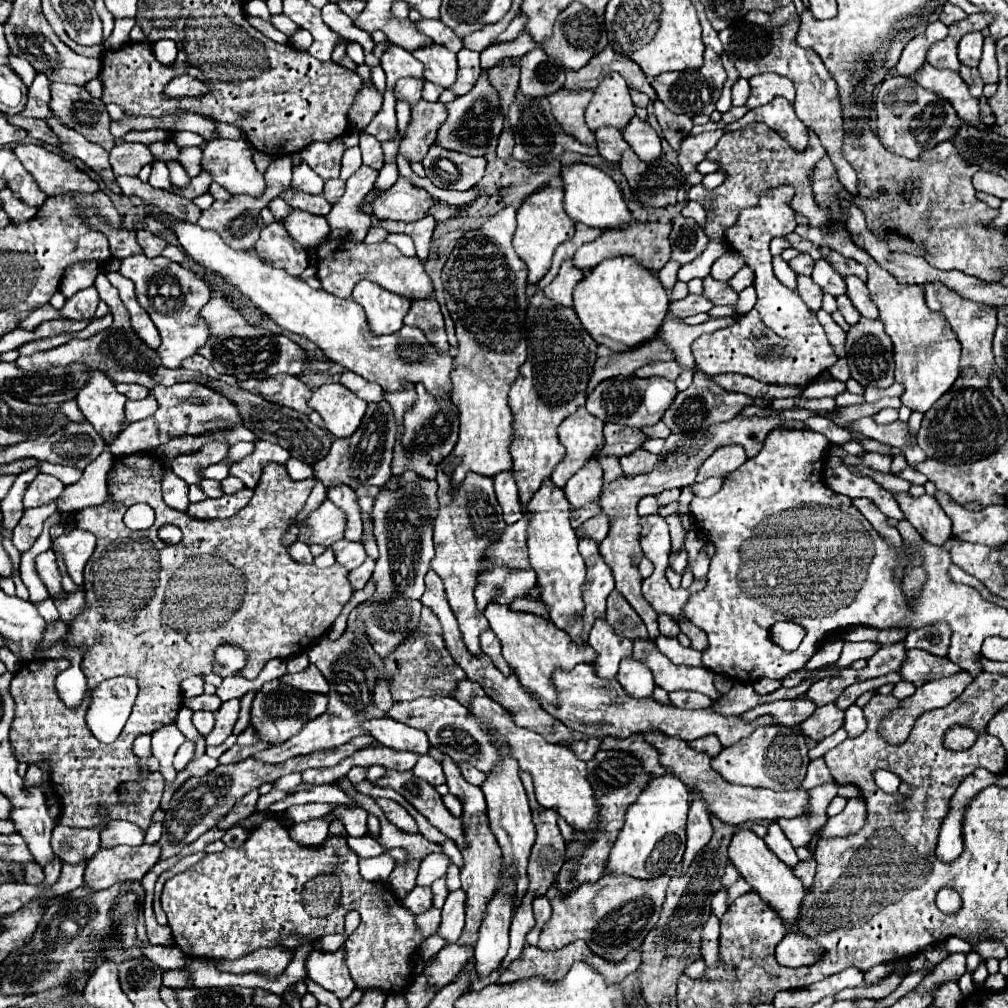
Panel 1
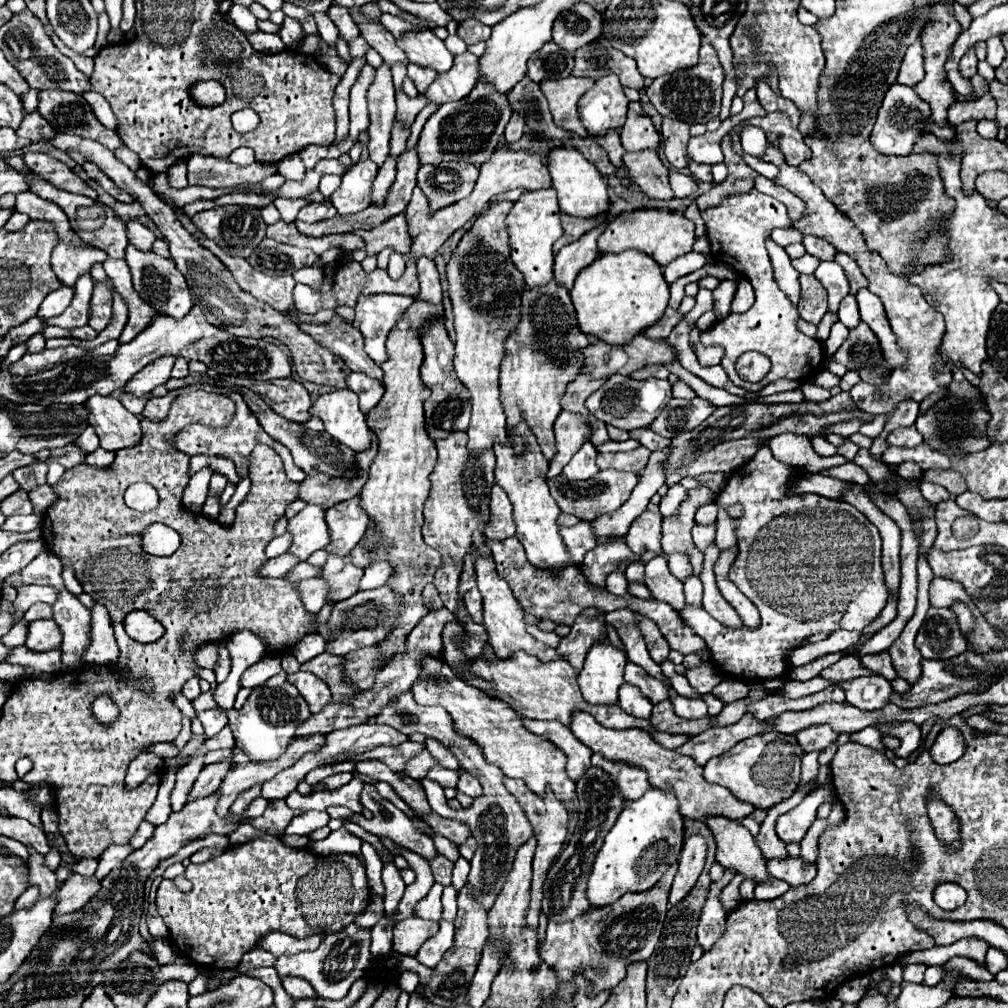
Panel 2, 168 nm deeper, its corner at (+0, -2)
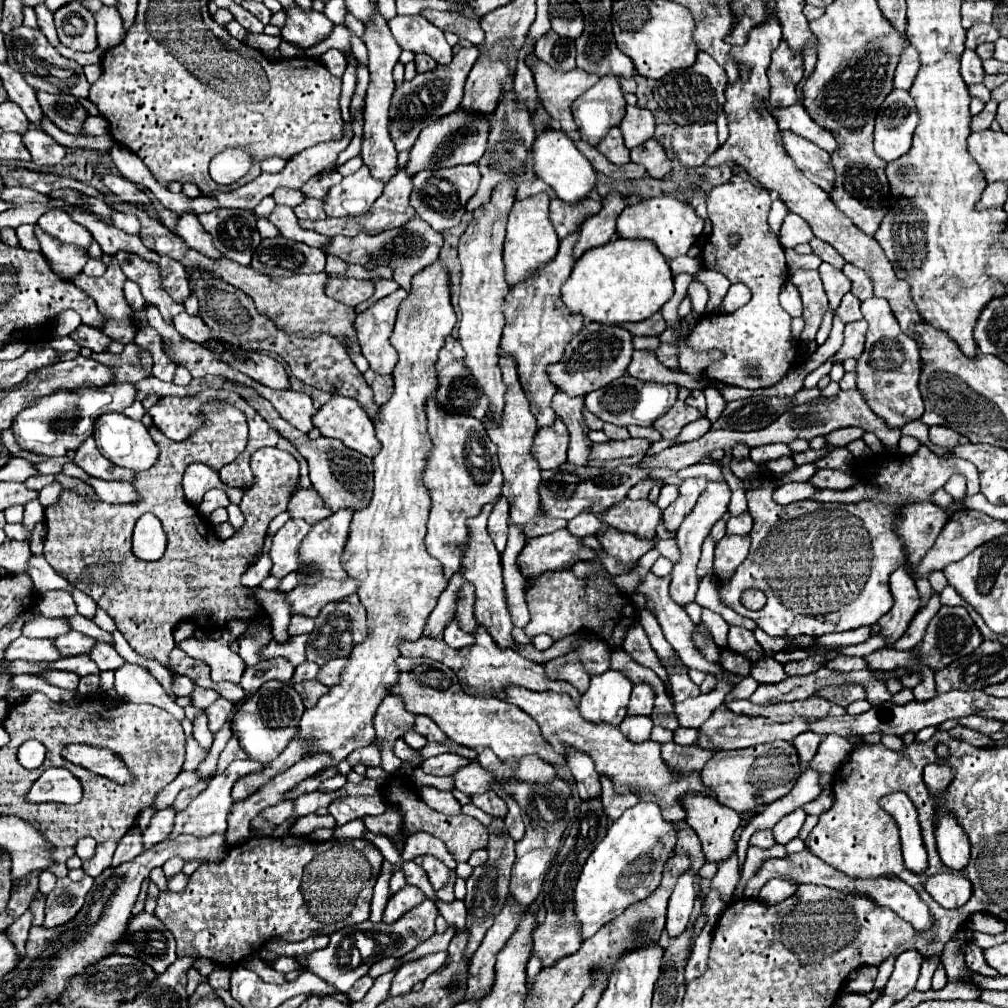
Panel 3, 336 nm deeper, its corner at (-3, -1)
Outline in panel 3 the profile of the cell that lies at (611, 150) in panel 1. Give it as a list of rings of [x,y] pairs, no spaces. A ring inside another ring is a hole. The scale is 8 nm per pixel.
[[[612,127],[612,129],[608,131],[608,135],[600,141],[600,145],[596,145],[596,149],[598,149],[608,161],[612,161],[614,165],[626,165],[626,163],[630,161],[630,151],[626,149],[618,127]]]

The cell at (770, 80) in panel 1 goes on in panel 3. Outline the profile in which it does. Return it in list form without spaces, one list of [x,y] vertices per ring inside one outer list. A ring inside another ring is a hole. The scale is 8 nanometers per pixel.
[[[802,103],[784,107],[784,109],[772,109],[770,113],[782,131],[792,131],[792,133],[812,141],[814,145],[818,145],[820,149],[824,149],[828,153],[834,153],[838,149],[834,135],[830,131],[826,131],[824,127],[820,127],[818,123],[814,123],[810,119],[810,115],[806,113],[806,109],[802,107]]]

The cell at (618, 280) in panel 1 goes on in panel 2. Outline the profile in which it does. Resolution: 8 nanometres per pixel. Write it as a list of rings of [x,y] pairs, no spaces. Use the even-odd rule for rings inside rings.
[[[625,250],[599,256],[577,276],[569,296],[577,312],[579,328],[585,334],[621,346],[629,344],[633,336],[661,320],[669,300],[669,286],[661,266],[651,256],[639,250]]]

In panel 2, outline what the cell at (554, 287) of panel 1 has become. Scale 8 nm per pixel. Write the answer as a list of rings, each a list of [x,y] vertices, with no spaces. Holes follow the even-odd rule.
[[[605,226],[595,228],[595,230],[587,232],[585,236],[581,236],[581,240],[567,244],[559,250],[559,254],[555,256],[555,280],[557,280],[557,284],[571,290],[577,274],[585,266],[593,264],[595,256],[599,254],[597,252],[597,238],[603,232],[603,228]]]

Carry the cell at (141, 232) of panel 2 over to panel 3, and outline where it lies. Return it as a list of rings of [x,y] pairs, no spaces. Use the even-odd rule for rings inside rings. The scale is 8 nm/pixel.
[[[114,213],[112,217],[112,225],[126,231],[126,233],[132,233],[132,235],[138,235],[140,233],[140,221],[134,217],[134,215],[124,215],[124,213]]]

